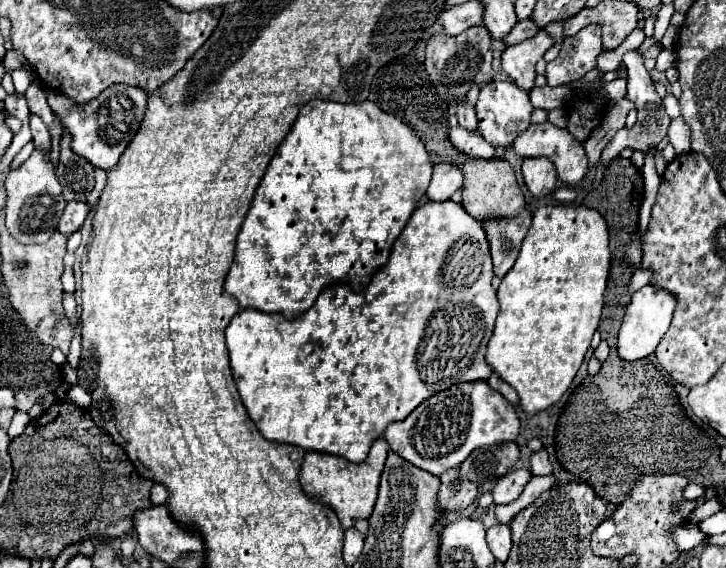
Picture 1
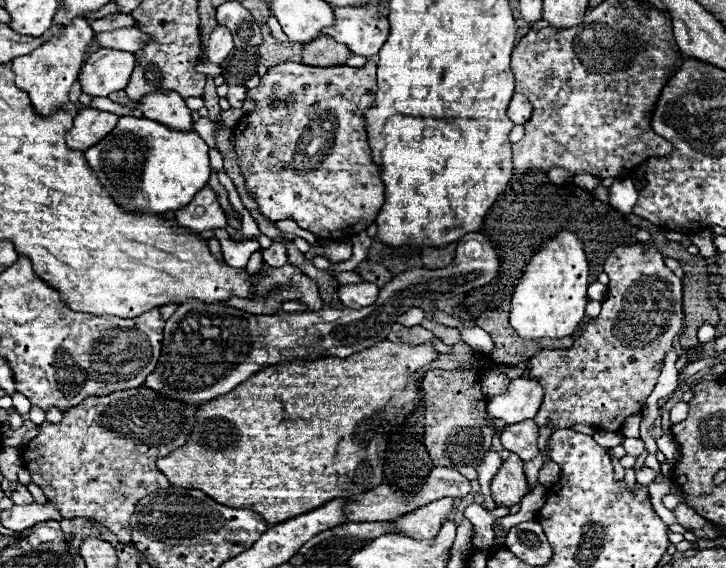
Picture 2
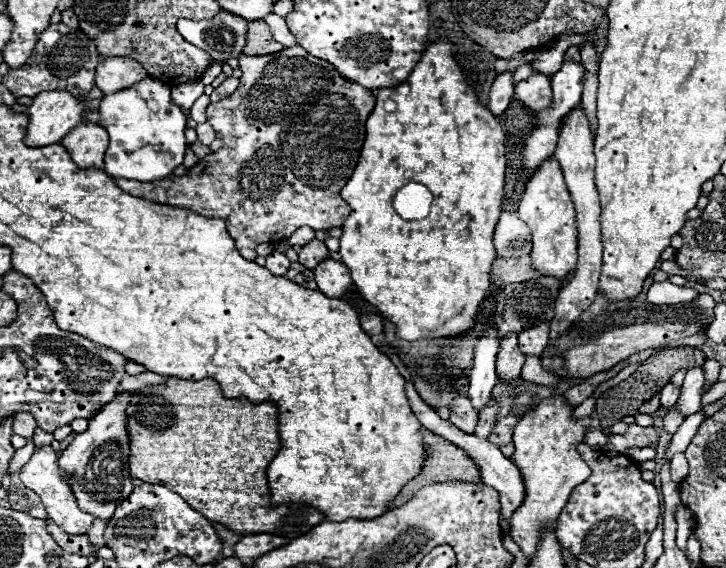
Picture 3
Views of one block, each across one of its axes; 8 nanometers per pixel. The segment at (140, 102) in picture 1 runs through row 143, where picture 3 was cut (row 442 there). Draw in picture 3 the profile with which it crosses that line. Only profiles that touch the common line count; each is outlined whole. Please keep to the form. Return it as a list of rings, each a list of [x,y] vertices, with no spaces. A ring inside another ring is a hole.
[[[120,392],[108,406],[104,406],[94,418],[88,420],[88,430],[82,434],[76,434],[74,442],[60,454],[58,468],[66,472],[68,484],[76,496],[78,506],[92,514],[94,518],[108,520],[112,518],[116,506],[132,494],[134,484],[130,482],[128,472],[128,450],[130,450],[130,438],[128,438],[128,418],[126,408],[136,396],[134,392]]]

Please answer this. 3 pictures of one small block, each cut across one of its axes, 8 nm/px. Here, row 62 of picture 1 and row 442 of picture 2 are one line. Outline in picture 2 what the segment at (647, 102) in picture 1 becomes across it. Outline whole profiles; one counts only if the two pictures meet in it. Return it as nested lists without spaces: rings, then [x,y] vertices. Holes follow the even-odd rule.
[[[626,438],[622,444],[624,444],[626,452],[628,452],[628,454],[632,454],[632,456],[640,456],[640,454],[644,452],[644,448],[646,448],[646,446],[644,446],[644,442],[642,442],[640,438]]]

